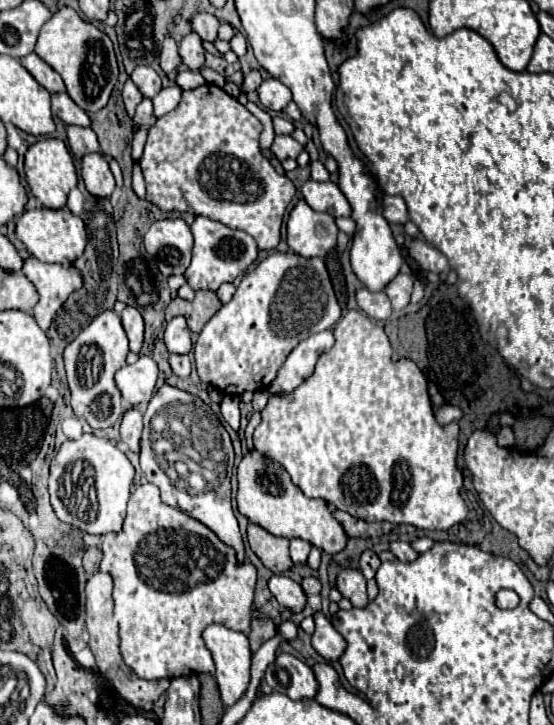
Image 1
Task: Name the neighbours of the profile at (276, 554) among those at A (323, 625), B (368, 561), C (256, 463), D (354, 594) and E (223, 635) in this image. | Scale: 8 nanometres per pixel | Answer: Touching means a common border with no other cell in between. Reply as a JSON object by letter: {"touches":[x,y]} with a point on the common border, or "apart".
{"A":"apart","B":"apart","C":{"touches":[267,530]},"D":"apart","E":"apart"}

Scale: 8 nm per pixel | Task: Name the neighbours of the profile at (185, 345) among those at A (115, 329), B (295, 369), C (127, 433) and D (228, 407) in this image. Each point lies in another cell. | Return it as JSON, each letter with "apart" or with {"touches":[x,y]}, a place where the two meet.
{"A":"apart","B":"apart","C":"apart","D":"apart"}

